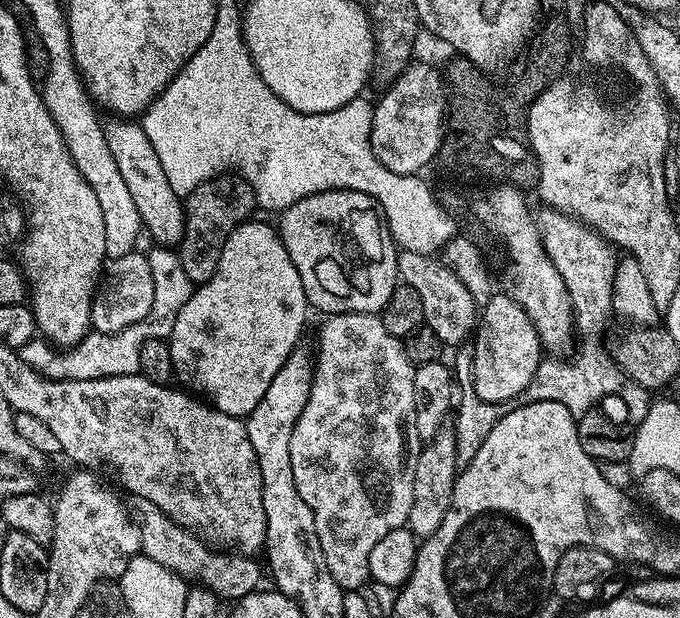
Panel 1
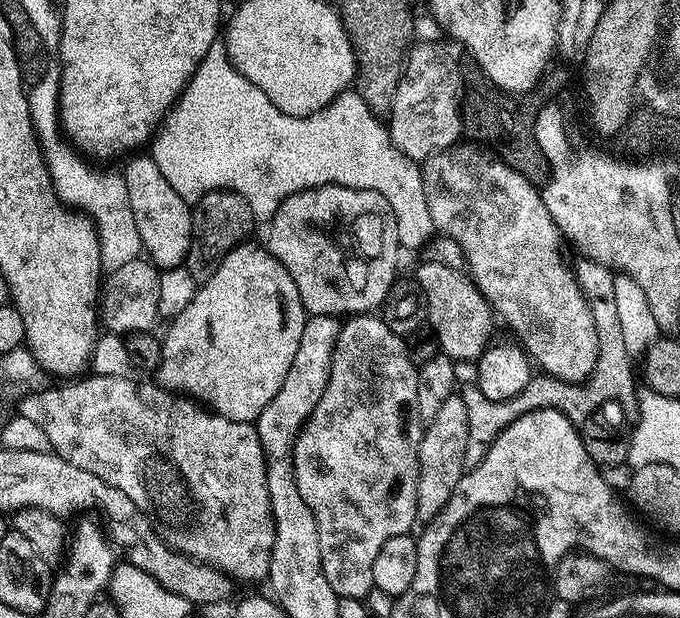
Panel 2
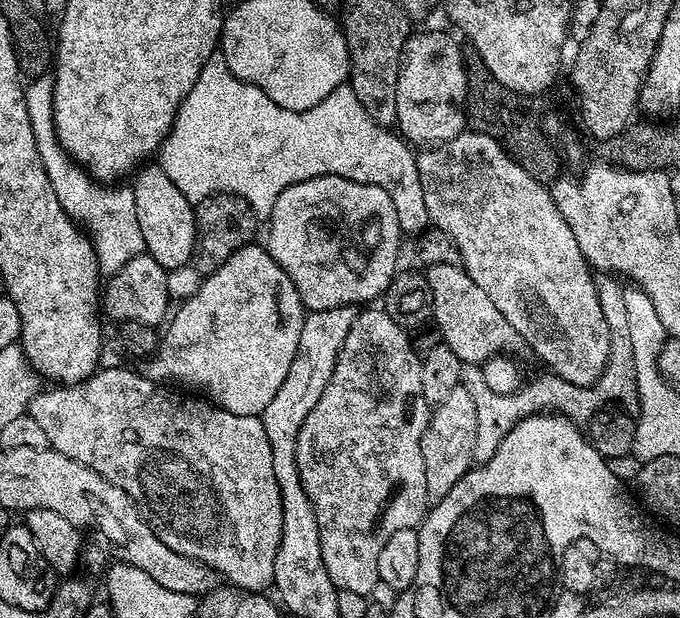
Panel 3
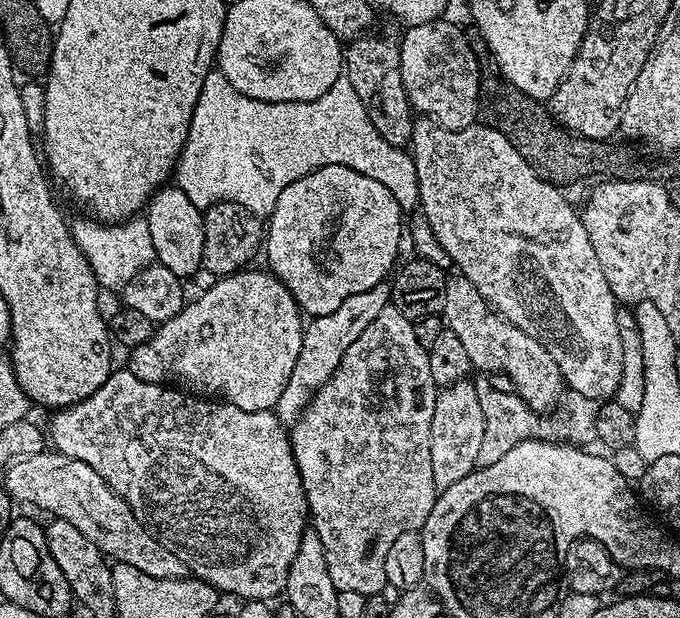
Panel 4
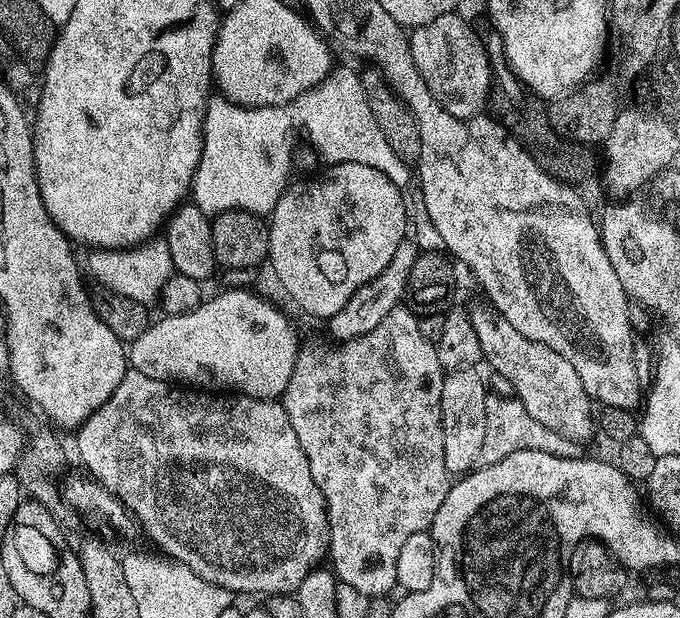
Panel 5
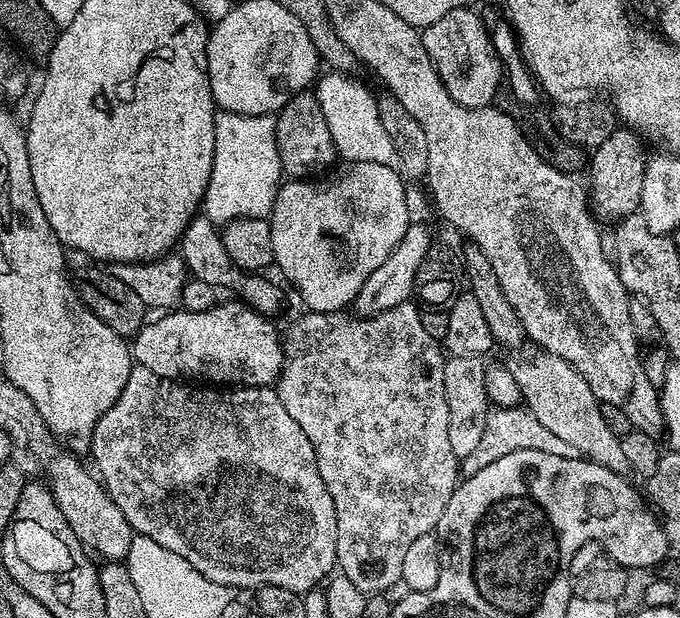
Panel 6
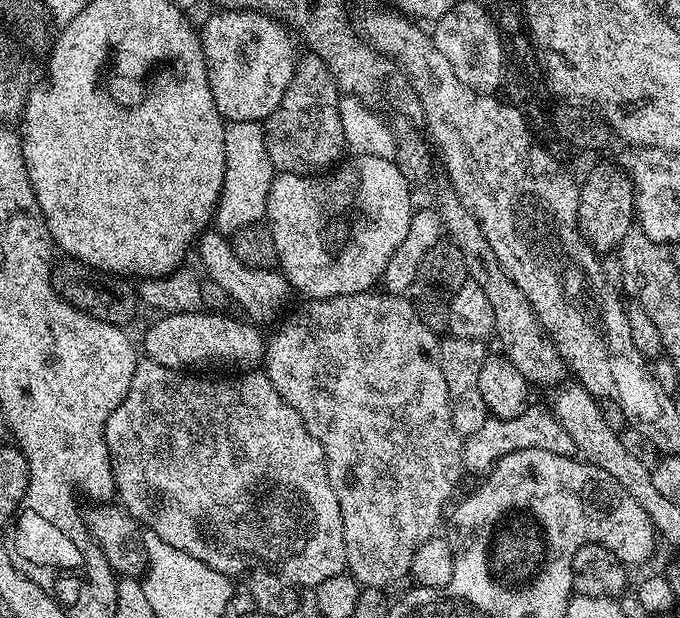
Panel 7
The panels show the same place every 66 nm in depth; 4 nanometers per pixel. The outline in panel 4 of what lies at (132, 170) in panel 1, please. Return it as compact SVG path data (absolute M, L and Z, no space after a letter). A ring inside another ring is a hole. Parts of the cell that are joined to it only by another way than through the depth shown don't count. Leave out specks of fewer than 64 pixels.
M172 184L157 189L149 197L144 219L154 243L157 263L181 278L187 278L201 269L202 240L205 238L203 211L194 206L184 191Z

